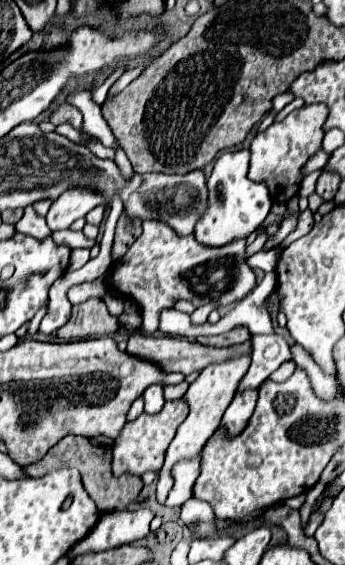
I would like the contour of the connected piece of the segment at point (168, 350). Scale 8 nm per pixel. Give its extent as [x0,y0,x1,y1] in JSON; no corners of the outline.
[126,334,250,376]

